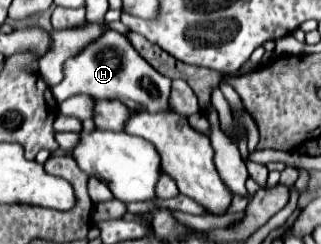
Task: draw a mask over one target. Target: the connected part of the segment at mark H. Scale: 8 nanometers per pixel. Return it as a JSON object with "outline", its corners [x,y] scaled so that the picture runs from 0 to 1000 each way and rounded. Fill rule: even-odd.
{"outline":[[[327,119],[308,160],[196,258],[196,332],[165,365],[165,389],[184,422],[227,389],[283,389],[296,406],[364,406],[414,447],[508,455],[526,447],[526,365],[526,324],[433,225],[383,135]]]}

